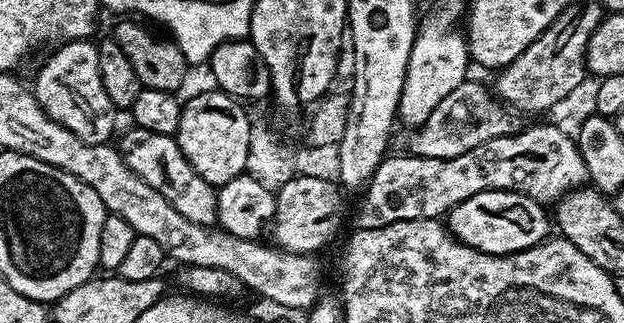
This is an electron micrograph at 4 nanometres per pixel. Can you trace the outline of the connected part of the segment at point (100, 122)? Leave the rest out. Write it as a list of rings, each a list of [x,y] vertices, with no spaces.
[[[91,40],[65,41],[57,44],[48,57],[48,62],[36,77],[34,92],[36,101],[66,131],[78,135],[91,145],[102,145],[109,140],[112,128],[116,125],[117,114],[112,108],[110,98],[102,87],[102,74],[98,71],[98,51]]]

